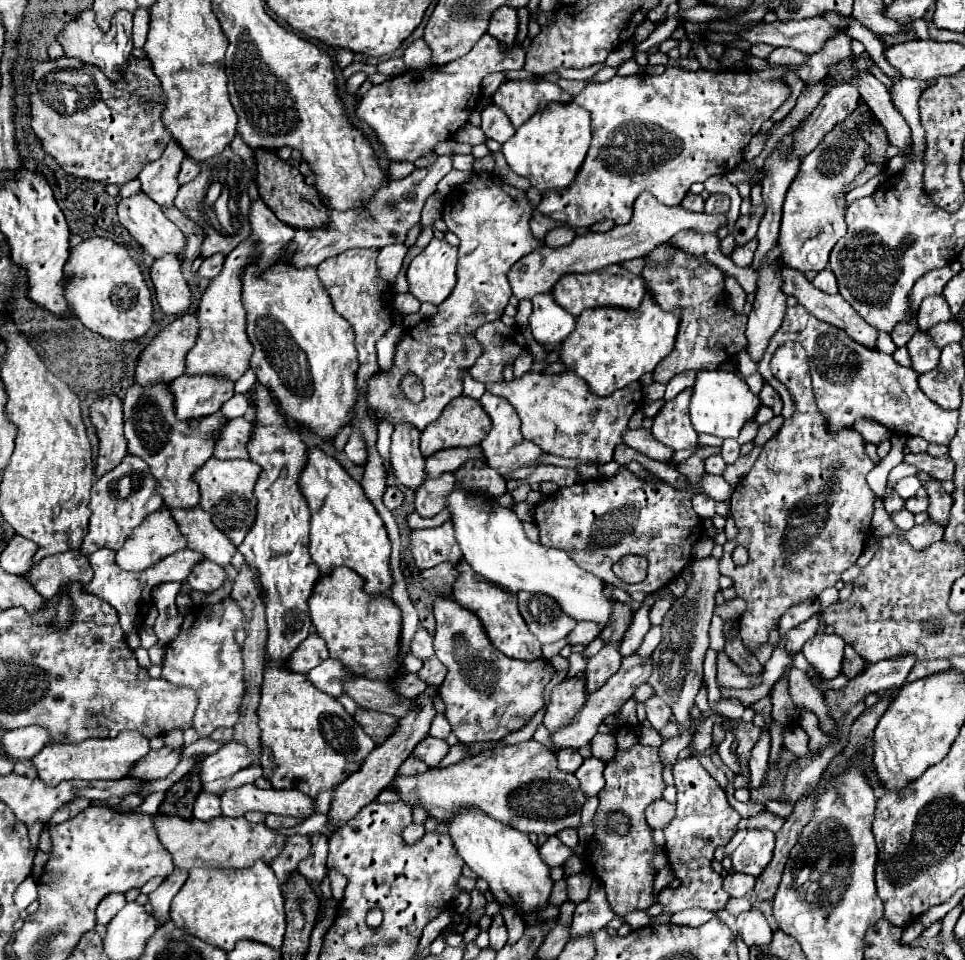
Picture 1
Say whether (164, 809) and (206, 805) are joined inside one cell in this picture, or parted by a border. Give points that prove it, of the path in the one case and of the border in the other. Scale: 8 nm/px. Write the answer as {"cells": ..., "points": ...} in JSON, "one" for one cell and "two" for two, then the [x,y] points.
{"cells":"two","points":[[194,819],[194,805],[202,791]]}

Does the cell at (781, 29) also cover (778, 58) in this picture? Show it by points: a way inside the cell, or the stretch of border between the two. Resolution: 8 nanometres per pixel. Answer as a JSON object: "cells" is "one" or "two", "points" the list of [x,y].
{"cells":"two","points":[[775,47],[789,47],[795,49],[797,52],[802,52],[803,54],[808,55]]}

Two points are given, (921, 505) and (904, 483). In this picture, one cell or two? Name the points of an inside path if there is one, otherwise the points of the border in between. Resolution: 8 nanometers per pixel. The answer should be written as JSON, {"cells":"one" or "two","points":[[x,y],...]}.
{"cells":"two","points":[[905,501],[911,499],[913,496],[916,496],[921,491]]}

